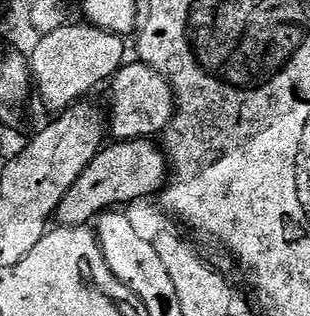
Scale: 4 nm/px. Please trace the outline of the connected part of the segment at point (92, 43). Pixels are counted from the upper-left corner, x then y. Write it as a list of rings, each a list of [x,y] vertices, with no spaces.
[[[80,22],[81,24],[66,23],[57,30],[42,35],[37,41],[38,44],[33,50],[33,54],[29,56],[30,67],[32,72],[32,81],[38,98],[43,102],[44,106],[57,110],[53,112],[63,112],[69,107],[80,101],[85,94],[89,93],[99,84],[110,81],[114,74],[121,69],[126,63],[125,43],[126,41],[117,35],[108,33],[107,31],[92,26],[88,22]]]

